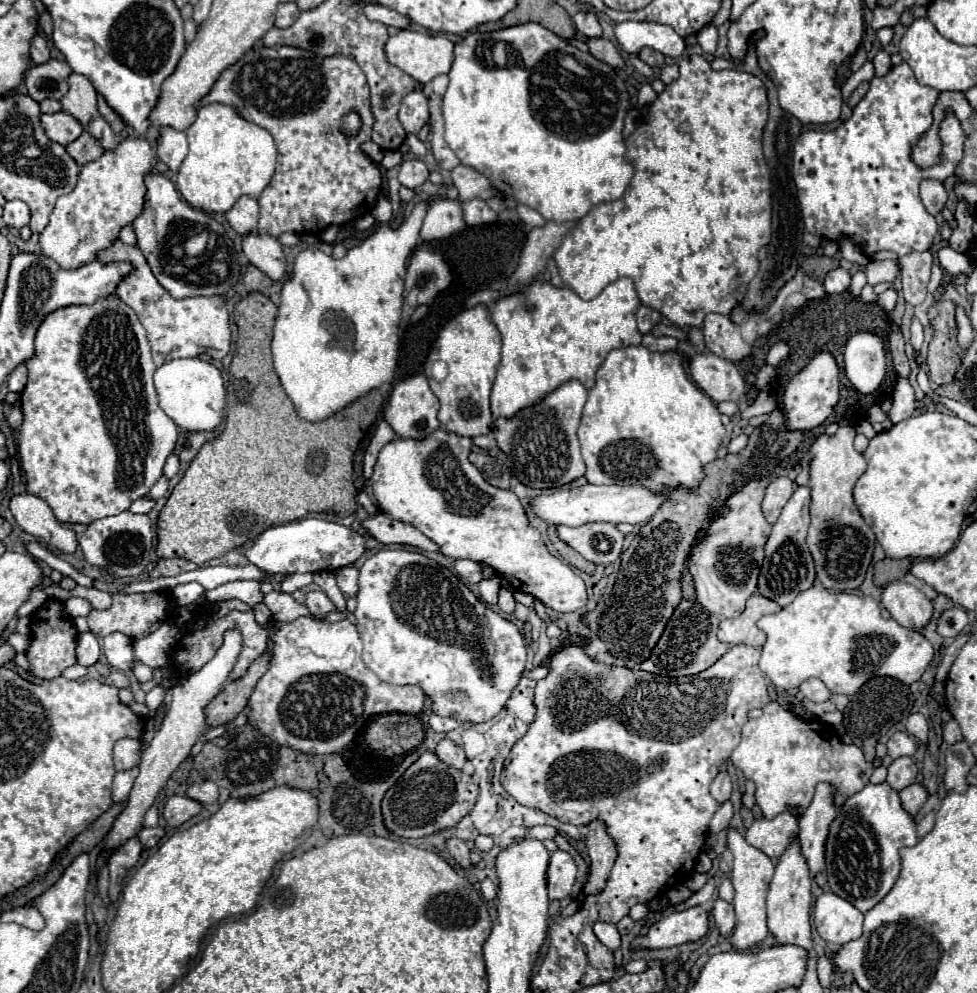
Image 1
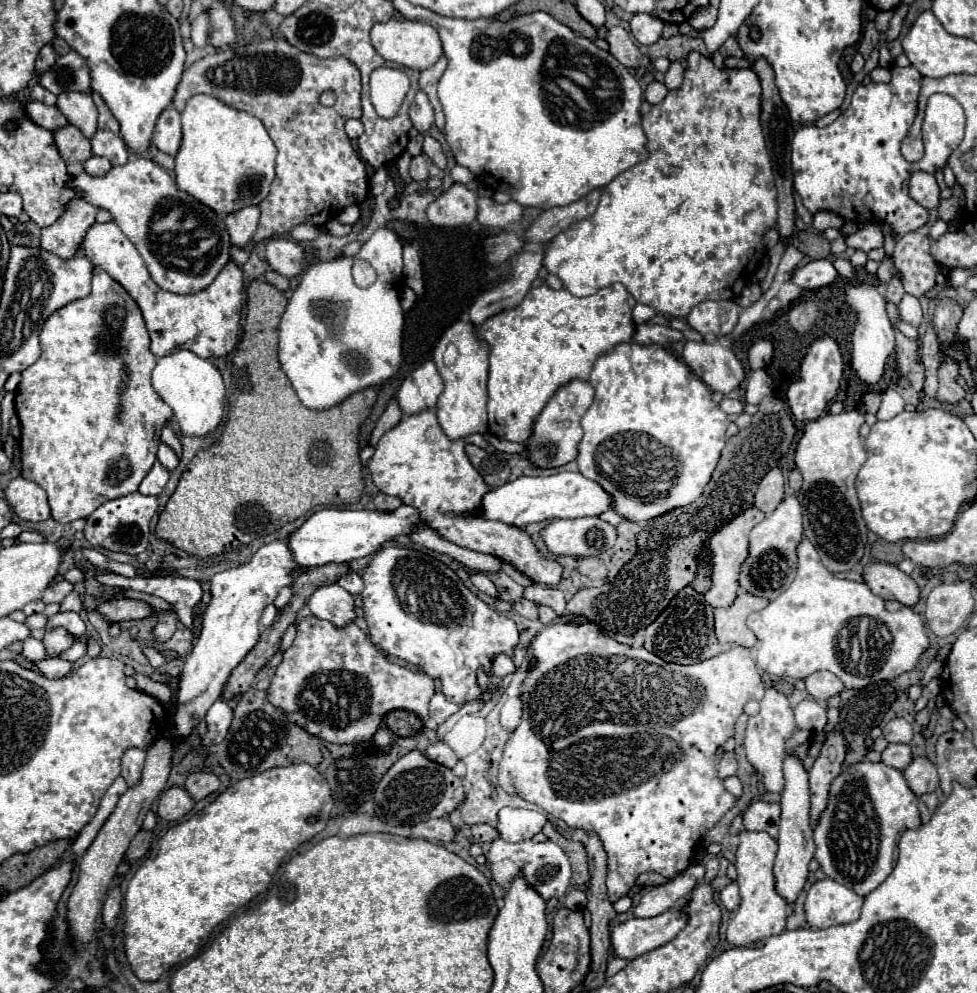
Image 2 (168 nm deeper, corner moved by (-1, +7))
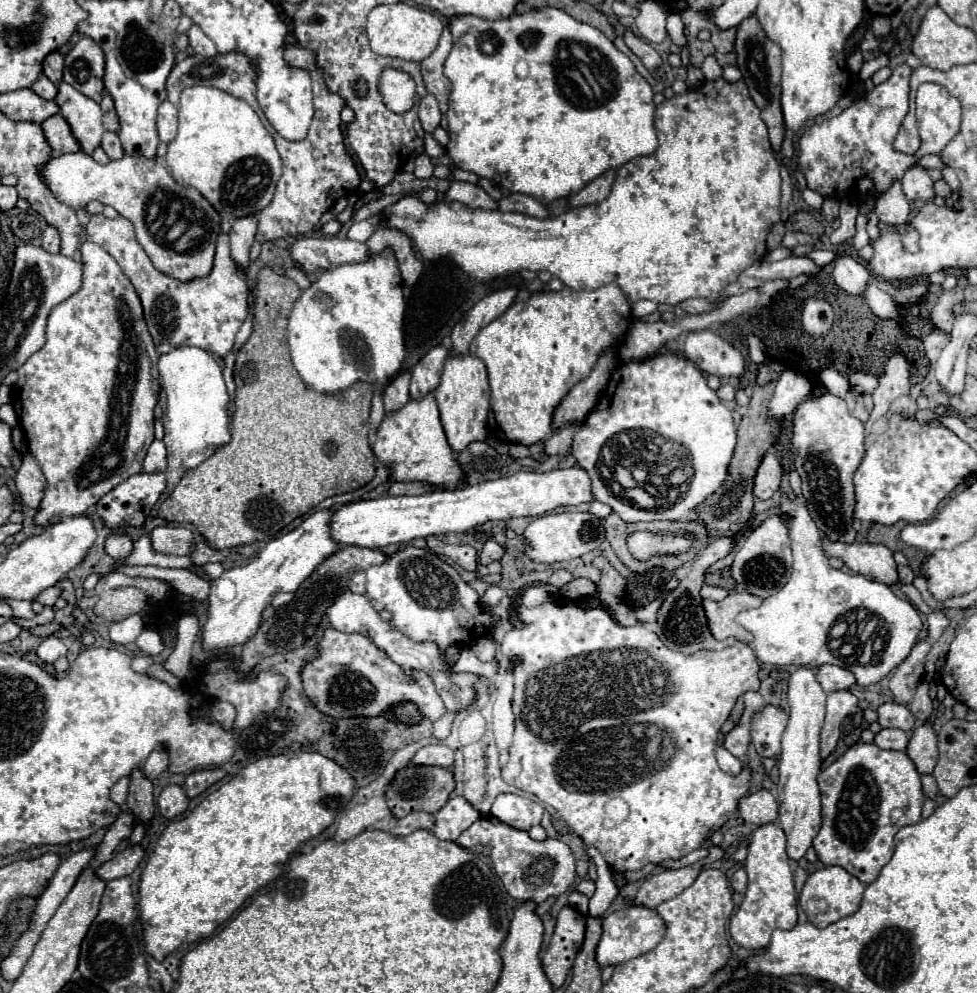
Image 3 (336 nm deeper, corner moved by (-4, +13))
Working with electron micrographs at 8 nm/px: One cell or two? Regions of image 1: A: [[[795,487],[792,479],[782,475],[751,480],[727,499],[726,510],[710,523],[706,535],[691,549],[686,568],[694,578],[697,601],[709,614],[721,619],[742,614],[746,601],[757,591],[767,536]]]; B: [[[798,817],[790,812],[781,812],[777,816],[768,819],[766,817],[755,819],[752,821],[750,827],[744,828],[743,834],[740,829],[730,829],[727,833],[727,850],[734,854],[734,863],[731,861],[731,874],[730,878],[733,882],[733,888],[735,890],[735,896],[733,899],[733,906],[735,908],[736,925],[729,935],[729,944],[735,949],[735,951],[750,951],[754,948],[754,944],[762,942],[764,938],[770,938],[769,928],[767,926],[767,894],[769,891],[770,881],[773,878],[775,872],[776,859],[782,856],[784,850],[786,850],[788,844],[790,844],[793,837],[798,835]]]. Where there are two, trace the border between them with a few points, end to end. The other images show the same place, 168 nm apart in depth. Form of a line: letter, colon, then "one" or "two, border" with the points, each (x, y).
A: two, border (772, 478), (764, 488), (760, 505), (762, 514), (772, 525)
B: two, border (743, 834), (743, 838), (748, 843), (775, 860)

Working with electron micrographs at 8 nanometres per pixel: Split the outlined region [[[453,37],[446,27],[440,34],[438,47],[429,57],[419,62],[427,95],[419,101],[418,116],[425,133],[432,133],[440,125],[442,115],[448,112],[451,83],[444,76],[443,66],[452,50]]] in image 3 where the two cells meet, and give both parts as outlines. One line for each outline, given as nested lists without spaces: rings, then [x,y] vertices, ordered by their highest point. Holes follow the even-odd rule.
[[[446,27],[440,34],[438,47],[429,57],[419,62],[427,94],[434,95],[435,99],[438,100],[440,112],[443,114],[448,112],[451,91],[451,83],[444,76],[443,66],[452,46],[453,37],[450,28]]]
[[[427,94],[419,101],[418,116],[425,133],[432,133],[440,125],[443,113],[440,112],[438,100]]]

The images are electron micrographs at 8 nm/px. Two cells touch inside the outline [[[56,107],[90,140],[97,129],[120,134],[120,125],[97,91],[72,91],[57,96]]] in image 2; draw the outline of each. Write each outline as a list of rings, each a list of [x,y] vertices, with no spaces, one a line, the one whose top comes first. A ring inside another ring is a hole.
[[[72,91],[57,96],[56,107],[67,121],[78,127],[90,140],[98,129],[98,107],[93,102],[91,91]]]
[[[97,91],[91,92],[93,102],[95,102],[95,105],[98,107],[98,128],[107,129],[112,133],[120,134],[120,125],[117,119],[113,117],[113,114],[109,110],[109,107],[105,104],[105,101],[103,101],[103,98],[101,98],[101,95],[99,95]]]

